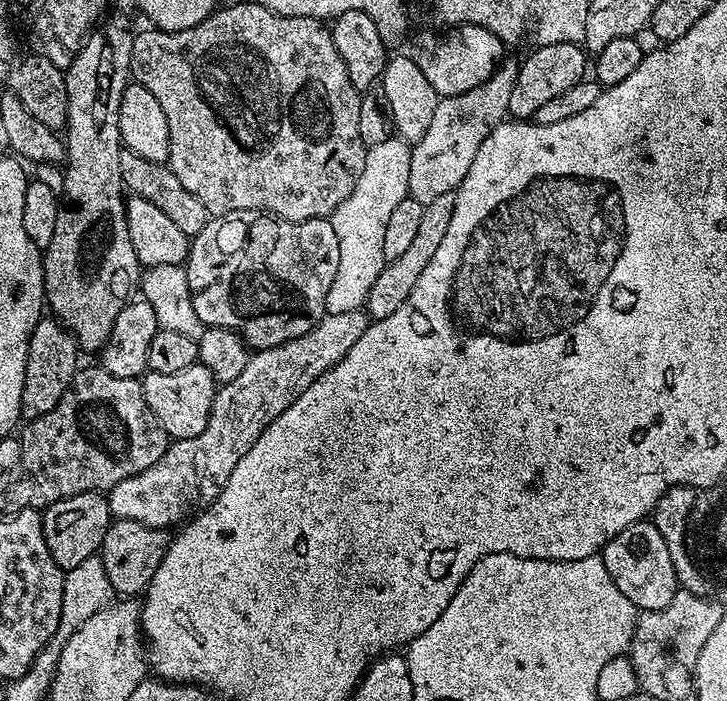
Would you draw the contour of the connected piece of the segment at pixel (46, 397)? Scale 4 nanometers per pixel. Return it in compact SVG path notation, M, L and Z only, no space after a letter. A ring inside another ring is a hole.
M42 318L33 326L28 336L26 370L20 403L21 417L45 416L47 412L54 410L54 406L58 406L58 398L62 398L62 394L68 388L68 383L78 371L76 352L78 353L78 345L75 336L55 319Z

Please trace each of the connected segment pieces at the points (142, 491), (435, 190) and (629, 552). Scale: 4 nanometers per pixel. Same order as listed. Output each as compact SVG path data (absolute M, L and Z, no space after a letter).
M346 310L346 314L330 312L321 318L314 330L302 334L302 338L294 338L282 346L253 351L240 373L231 377L225 383L228 384L225 388L223 385L217 391L204 433L193 440L172 440L163 458L156 464L107 489L109 513L118 520L142 522L151 528L168 530L171 524L179 525L187 521L197 510L203 510L213 504L218 493L224 489L234 466L238 466L244 452L260 437L262 430L266 430L266 426L270 426L270 422L274 422L274 418L278 418L278 414L282 414L286 406L295 402L306 390L306 386L310 386L322 373L338 363L350 350L350 346L354 346L354 342L362 338L365 327L366 316L361 310Z
M501 63L488 80L466 93L441 96L434 106L426 134L415 141L408 158L408 193L419 204L429 205L434 198L448 196L460 188L474 154L493 128L505 119L510 100L510 90L516 77L517 65Z
M651 519L635 520L630 526L626 526L626 530L610 538L608 545L602 549L602 559L606 574L612 579L614 586L637 610L658 610L666 606L666 602L670 602L670 598L674 598L678 591L666 542L652 525Z

